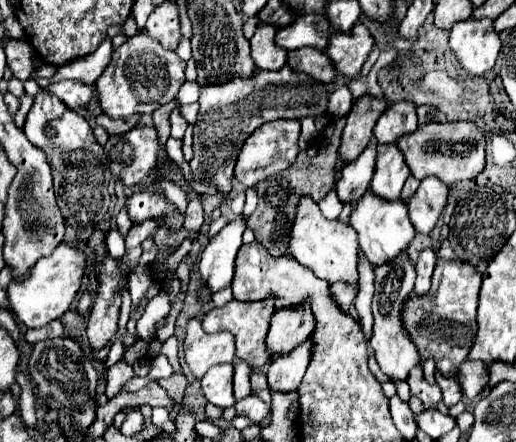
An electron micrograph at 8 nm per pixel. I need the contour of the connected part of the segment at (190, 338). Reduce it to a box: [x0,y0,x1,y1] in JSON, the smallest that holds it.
[183,318,235,380]

